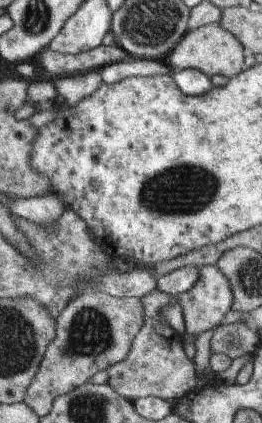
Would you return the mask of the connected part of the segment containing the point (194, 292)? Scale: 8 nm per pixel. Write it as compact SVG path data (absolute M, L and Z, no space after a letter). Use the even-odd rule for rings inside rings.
M216 265L200 266L194 284L178 296L185 334L198 336L221 324L224 314L231 308L231 286Z

